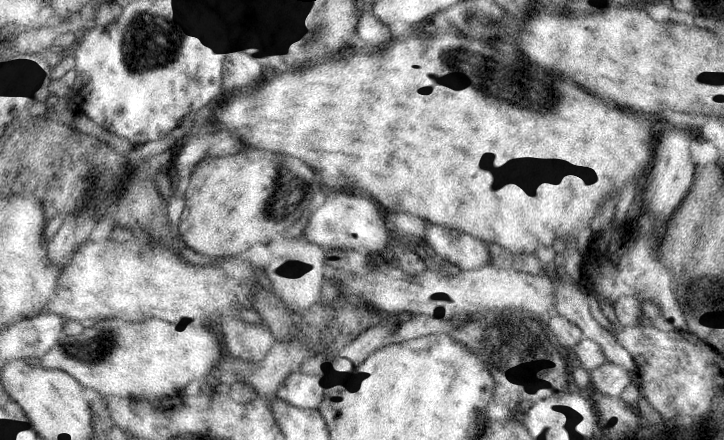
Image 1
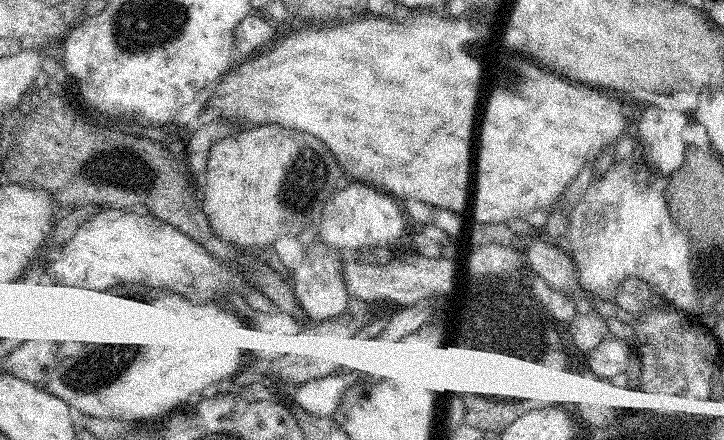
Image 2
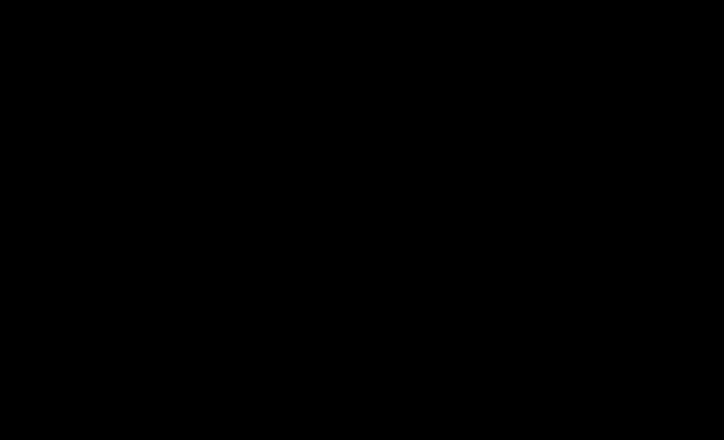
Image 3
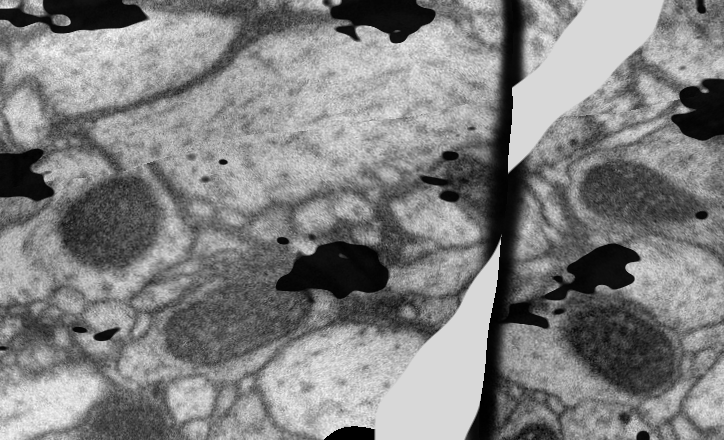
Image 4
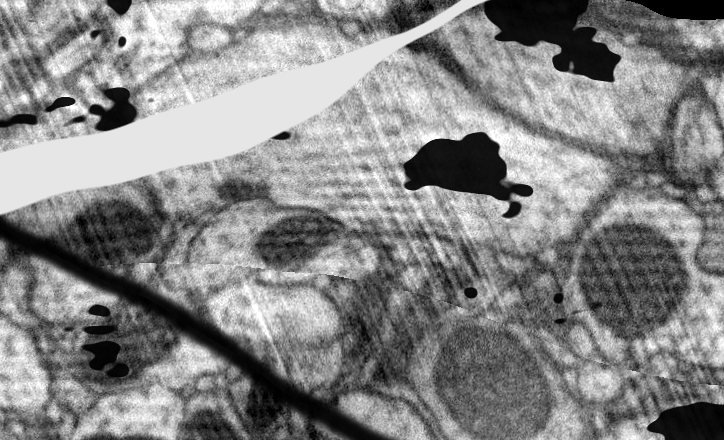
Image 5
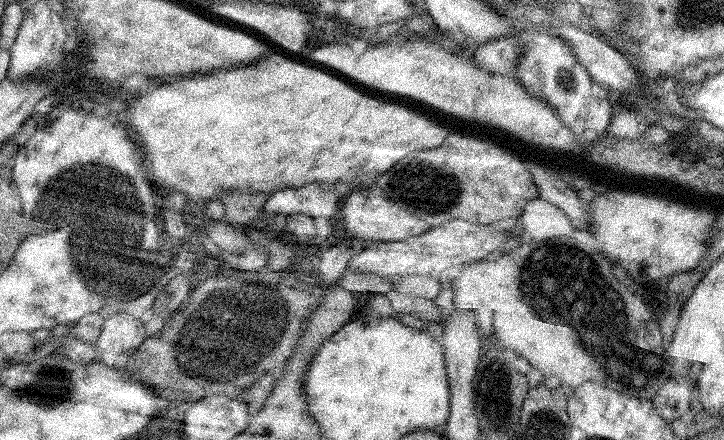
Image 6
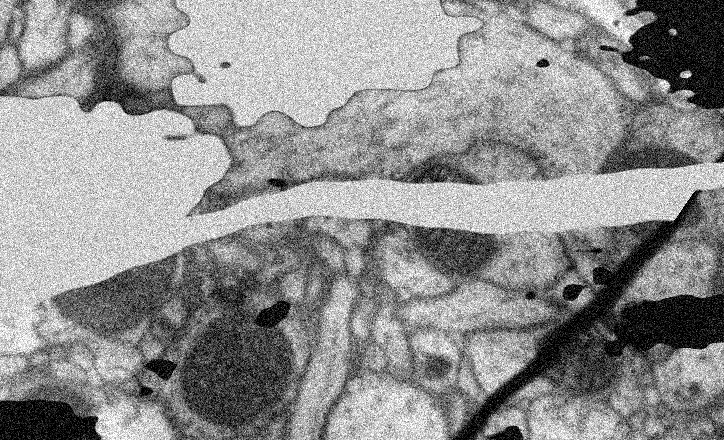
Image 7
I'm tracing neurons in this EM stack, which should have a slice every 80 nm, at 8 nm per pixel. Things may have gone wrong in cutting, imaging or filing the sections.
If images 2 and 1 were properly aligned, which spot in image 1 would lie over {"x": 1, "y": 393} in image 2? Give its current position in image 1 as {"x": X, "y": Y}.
{"x": 6, "y": 368}

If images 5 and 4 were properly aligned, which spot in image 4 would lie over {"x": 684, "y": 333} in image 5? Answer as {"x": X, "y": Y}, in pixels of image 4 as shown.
{"x": 40, "y": 275}

